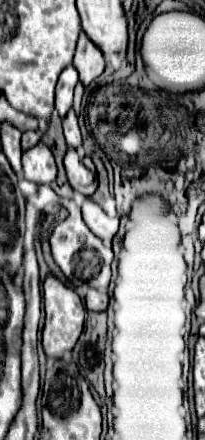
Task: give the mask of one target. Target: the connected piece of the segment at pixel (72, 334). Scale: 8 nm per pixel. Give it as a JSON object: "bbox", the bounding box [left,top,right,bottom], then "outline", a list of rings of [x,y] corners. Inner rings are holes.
{"bbox":[42,276,86,360],"outline":[[[48,276],[44,280],[42,294],[44,294],[44,310],[46,310],[46,326],[44,326],[44,332],[42,332],[42,346],[44,346],[44,352],[46,352],[48,358],[60,360],[60,358],[64,358],[66,352],[70,352],[74,348],[74,344],[78,342],[78,338],[82,334],[84,320],[86,320],[84,304],[72,288],[64,286],[54,276]]]}

